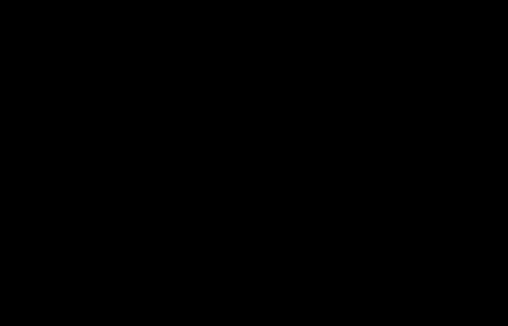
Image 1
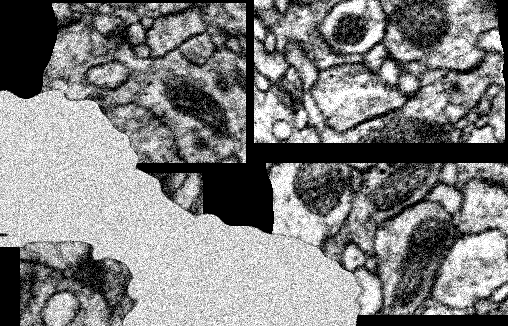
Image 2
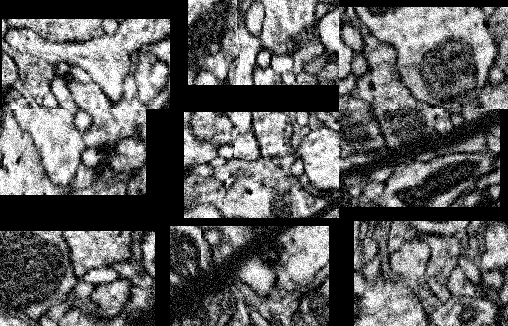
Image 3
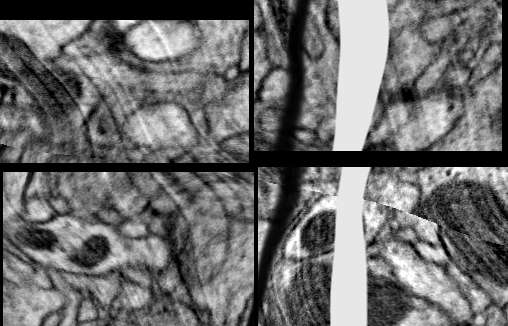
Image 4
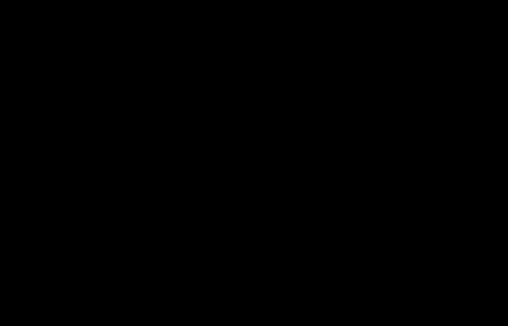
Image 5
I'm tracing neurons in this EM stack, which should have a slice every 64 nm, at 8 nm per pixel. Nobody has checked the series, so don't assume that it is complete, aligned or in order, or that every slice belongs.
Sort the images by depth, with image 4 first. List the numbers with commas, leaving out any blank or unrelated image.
4, 3, 2

